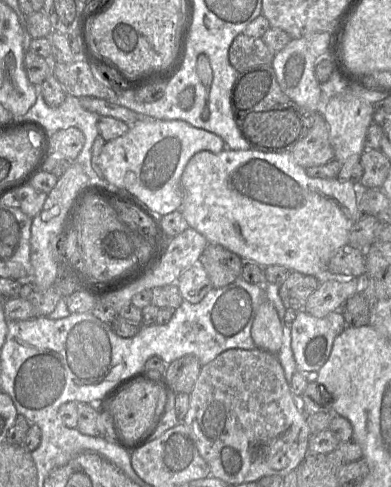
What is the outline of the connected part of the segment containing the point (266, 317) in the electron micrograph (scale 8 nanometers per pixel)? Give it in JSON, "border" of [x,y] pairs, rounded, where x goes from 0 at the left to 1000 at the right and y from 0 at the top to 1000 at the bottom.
{"border":[[[678,616],[665,626],[642,674],[655,715],[706,729],[721,708],[721,686],[708,639],[685,616]]]}

